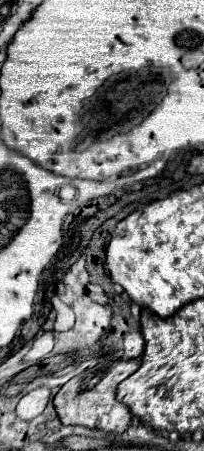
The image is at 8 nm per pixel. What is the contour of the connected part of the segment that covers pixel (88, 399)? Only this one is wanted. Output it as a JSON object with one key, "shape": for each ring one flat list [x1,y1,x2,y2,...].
{"shape":[[104,360,100,364,96,364,94,368,74,376,72,380,68,380,58,394,54,396,54,408,62,420,62,424,78,424,78,426,86,426,86,428,98,428,104,432,116,432,122,434,130,422,132,422,132,414,130,410,116,400,116,386,126,380,130,374,134,374,134,370,138,370,140,360]]}

